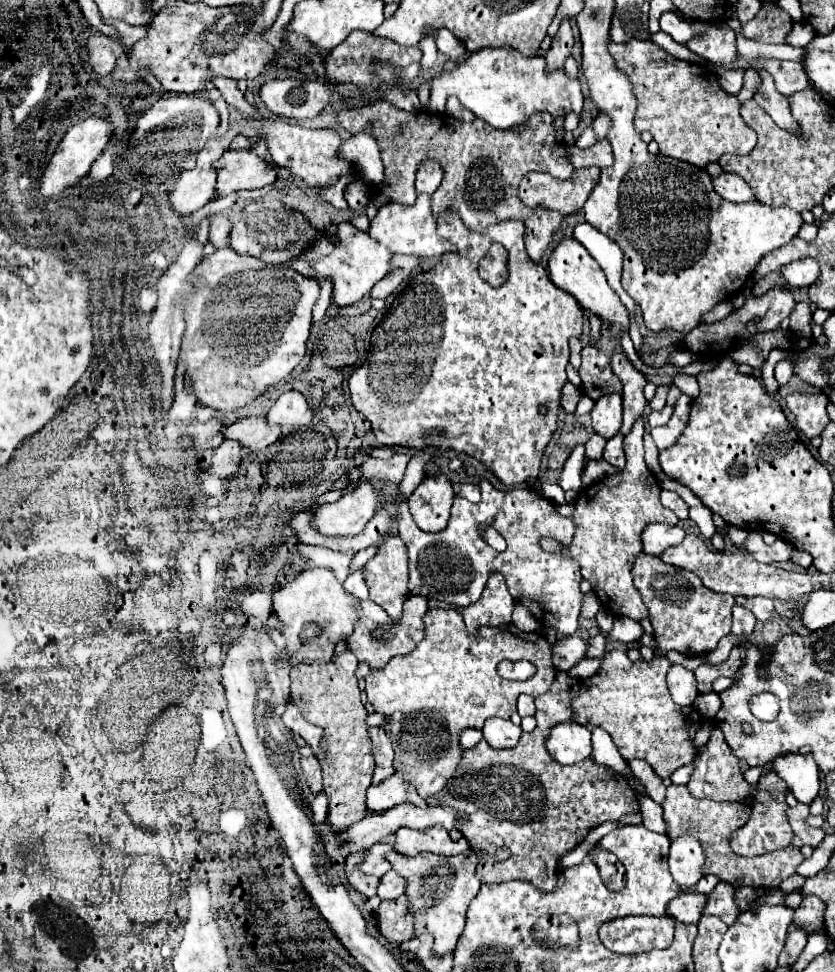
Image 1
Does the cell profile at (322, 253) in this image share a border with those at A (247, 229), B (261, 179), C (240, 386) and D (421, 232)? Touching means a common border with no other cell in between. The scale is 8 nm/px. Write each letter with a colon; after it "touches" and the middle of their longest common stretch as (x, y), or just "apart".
A: touches (303, 250)
B: apart
C: touches (302, 274)
D: touches (379, 243)

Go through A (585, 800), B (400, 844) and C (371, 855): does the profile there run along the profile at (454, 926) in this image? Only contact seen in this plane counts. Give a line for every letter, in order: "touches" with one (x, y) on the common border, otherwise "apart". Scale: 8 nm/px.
A: touches (475, 871)
B: touches (442, 855)
C: touches (387, 858)

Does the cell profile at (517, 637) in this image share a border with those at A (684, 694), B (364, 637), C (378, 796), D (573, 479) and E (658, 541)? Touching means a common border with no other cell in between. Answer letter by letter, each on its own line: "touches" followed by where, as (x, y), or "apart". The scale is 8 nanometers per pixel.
A: apart
B: touches (410, 651)
C: touches (410, 784)
D: apart
E: apart

